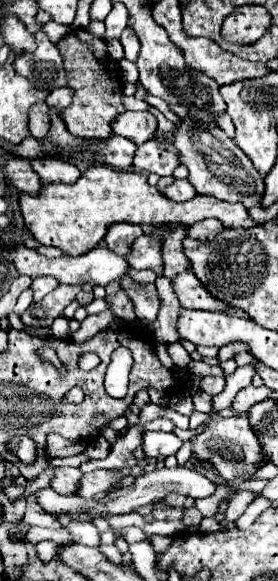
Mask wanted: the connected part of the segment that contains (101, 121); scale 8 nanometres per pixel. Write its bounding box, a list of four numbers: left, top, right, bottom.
[58,29,126,139]

